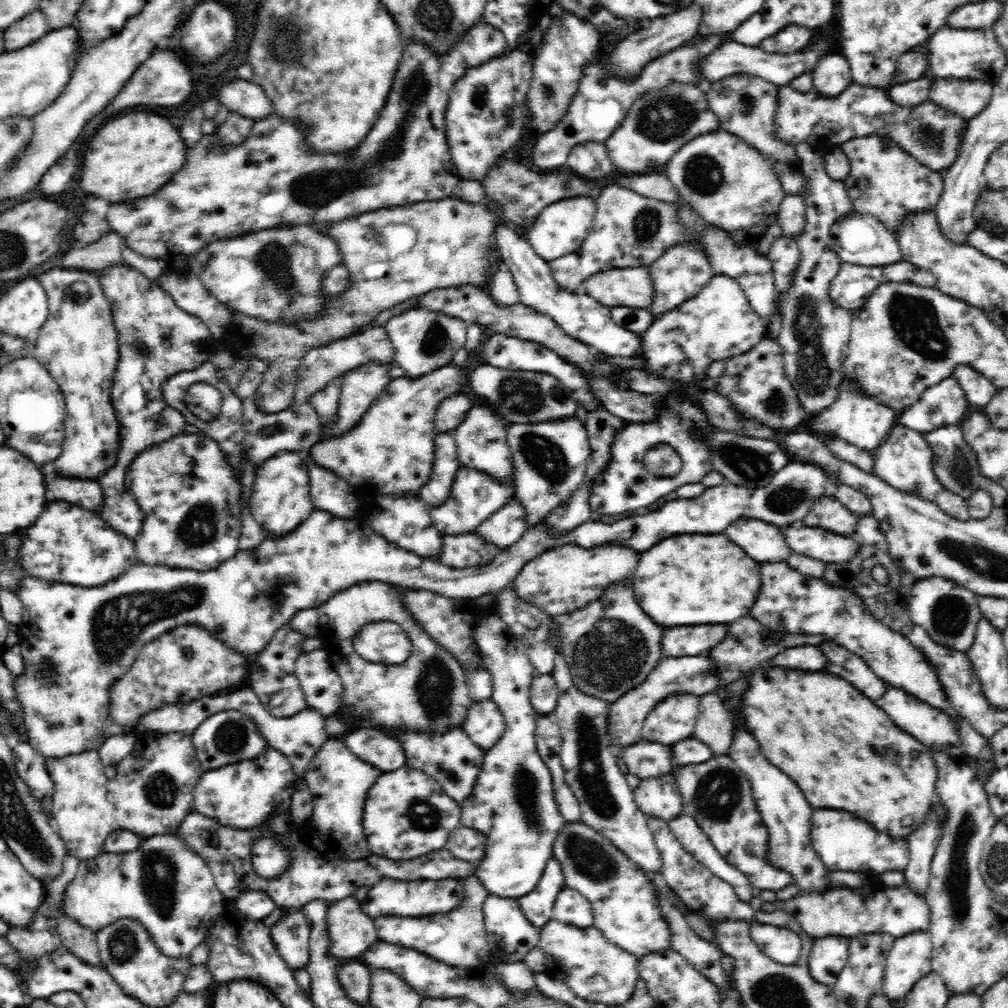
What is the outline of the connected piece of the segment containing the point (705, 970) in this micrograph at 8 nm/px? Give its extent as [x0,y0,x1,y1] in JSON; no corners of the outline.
[658,892,731,996]

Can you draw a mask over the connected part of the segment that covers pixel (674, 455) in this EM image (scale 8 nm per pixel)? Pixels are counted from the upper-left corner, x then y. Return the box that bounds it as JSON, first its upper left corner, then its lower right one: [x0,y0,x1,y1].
[643,445,683,478]

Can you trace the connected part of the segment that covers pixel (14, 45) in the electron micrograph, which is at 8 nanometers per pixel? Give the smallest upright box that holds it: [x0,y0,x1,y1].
[2,9,48,51]

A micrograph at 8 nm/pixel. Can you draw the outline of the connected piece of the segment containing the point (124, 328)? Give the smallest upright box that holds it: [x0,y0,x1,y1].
[90,262,218,539]

